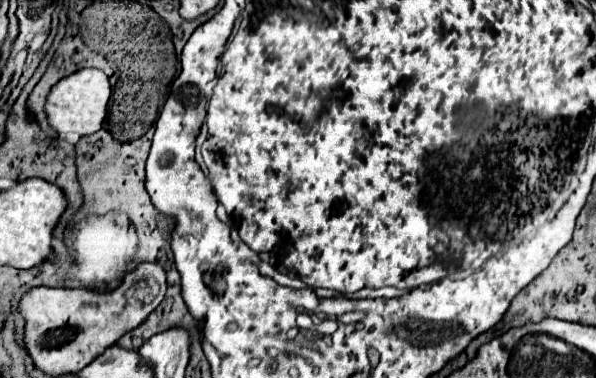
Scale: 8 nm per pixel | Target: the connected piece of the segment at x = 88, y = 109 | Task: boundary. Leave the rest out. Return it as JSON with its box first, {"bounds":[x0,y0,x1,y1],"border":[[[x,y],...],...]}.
{"bounds":[44,69,110,135],"border":[[[78,69],[66,77],[62,77],[48,93],[48,99],[44,103],[44,113],[48,117],[48,125],[66,135],[66,133],[78,133],[78,135],[90,135],[102,127],[102,121],[106,117],[106,107],[110,99],[110,81],[104,71],[100,69]]]}

